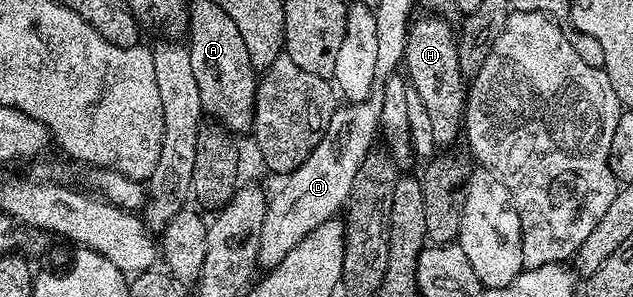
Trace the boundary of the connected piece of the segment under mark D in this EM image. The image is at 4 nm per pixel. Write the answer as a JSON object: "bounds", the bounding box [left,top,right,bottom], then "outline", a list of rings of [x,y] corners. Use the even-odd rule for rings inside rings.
{"bounds":[257,90,381,269],"outline":[[[377,90],[370,92],[366,100],[346,103],[338,107],[335,114],[331,114],[331,122],[327,122],[327,130],[319,146],[311,150],[308,158],[295,171],[282,179],[285,181],[278,186],[277,193],[268,197],[269,205],[263,218],[263,230],[259,234],[257,255],[257,263],[262,269],[279,266],[279,262],[283,262],[283,258],[287,258],[287,254],[291,254],[291,250],[295,250],[295,246],[299,246],[299,242],[303,242],[303,238],[307,238],[307,234],[315,230],[315,226],[323,226],[323,222],[334,219],[348,205],[351,182],[355,182],[355,173],[359,171],[359,166],[363,166],[363,158],[367,158],[367,154],[374,147],[373,139],[378,139],[380,122],[381,94]]]}

